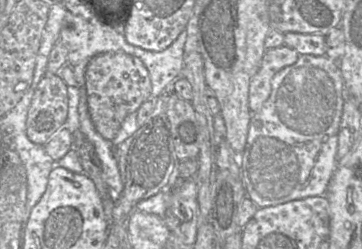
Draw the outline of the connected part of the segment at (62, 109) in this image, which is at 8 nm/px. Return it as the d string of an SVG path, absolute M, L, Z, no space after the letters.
M47 72L39 82L27 113L29 140L44 145L64 124L68 116L68 85L56 74Z

